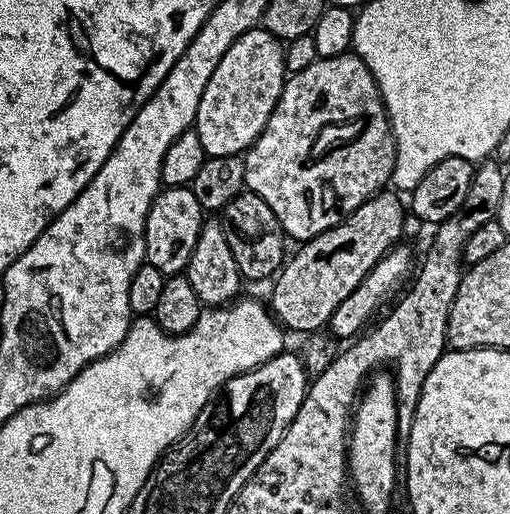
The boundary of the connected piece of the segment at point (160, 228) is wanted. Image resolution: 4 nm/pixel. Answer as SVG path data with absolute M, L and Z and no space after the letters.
M189 186L166 187L159 190L148 209L148 217L146 218L146 228L144 229L144 237L146 238L145 262L160 269L160 273L165 276L183 274L192 257L192 249L196 249L196 237L200 237L203 222L202 206L200 201L196 201Z

